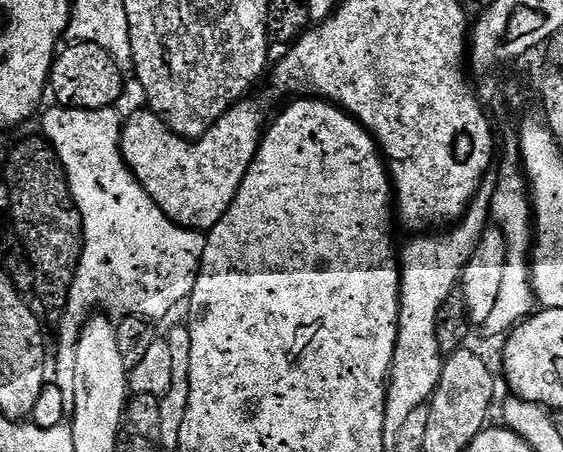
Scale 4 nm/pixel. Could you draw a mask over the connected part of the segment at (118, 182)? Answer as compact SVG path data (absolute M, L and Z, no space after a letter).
M114 106L104 107L103 109L79 110L72 108L68 112L68 115L69 127L49 127L43 132L43 135L51 144L53 152L57 155L59 162L61 162L61 168L65 171L65 179L69 182L69 192L72 193L75 205L81 214L81 224L83 225L83 233L85 234L85 247L81 251L81 266L77 267L76 275L72 279L72 284L65 296L65 309L59 321L59 380L57 380L57 386L60 389L62 408L71 411L75 405L74 349L77 346L81 330L85 326L85 322L89 316L91 316L94 311L101 310L114 321L125 319L127 316L131 315L144 315L145 318L150 321L158 321L157 319L165 318L175 307L179 306L180 303L182 306L182 304L188 300L189 294L193 292L193 286L198 279L198 269L201 268L203 250L206 249L207 237L200 231L191 231L187 227L180 227L178 223L170 221L163 213L163 209L159 209L159 205L155 205L155 201L152 197L145 192L143 185L133 175L132 169L121 155L121 129L123 119Z

